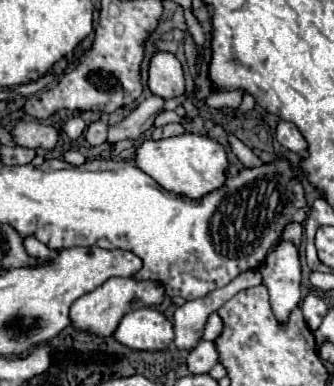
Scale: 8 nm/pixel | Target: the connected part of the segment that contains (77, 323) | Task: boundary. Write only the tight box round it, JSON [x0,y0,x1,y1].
[70,278,164,336]

